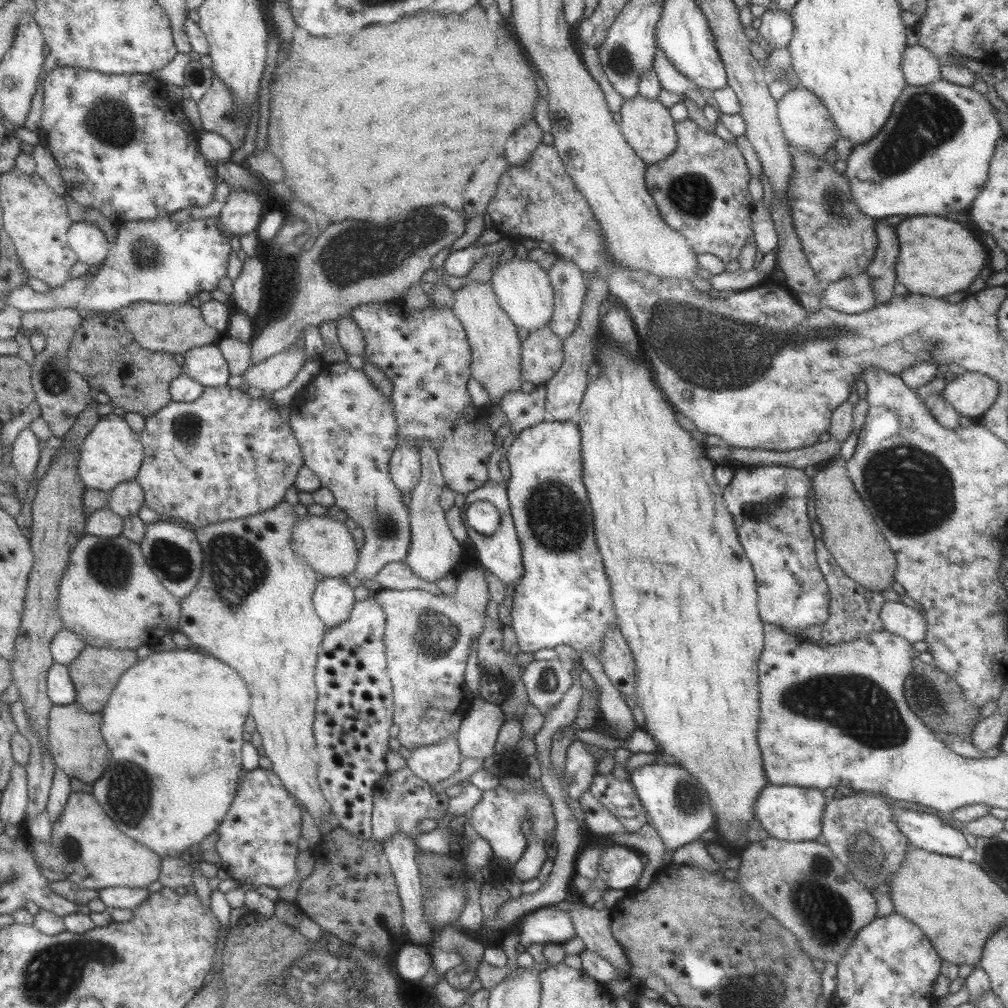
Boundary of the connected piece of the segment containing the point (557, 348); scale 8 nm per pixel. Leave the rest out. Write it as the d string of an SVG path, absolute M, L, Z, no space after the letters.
M548 326L528 333L527 338L520 342L521 382L527 381L534 385L545 384L563 362L562 341Z

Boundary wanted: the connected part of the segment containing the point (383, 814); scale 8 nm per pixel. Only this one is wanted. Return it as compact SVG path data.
M407 767L397 772L386 771L379 778L372 794L371 836L373 840L383 844L383 841L387 841L393 833L405 833L416 844L416 838L423 833L417 828L417 822L420 819L437 820L438 815L446 812L449 799L436 786L413 775Z

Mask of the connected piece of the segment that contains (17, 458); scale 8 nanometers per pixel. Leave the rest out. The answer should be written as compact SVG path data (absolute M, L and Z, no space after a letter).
M29 427L21 430L15 437L11 446L12 461L10 464L17 468L15 472L19 474L18 480L28 483L33 478L40 448L41 444Z

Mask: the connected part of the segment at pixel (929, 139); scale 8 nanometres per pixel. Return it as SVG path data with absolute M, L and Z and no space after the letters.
M941 78L925 86L906 85L883 128L871 140L852 147L846 158L844 174L857 208L875 220L899 214L955 218L955 212L970 206L986 183L995 142L1003 133L995 111L985 96L971 87L957 86Z

